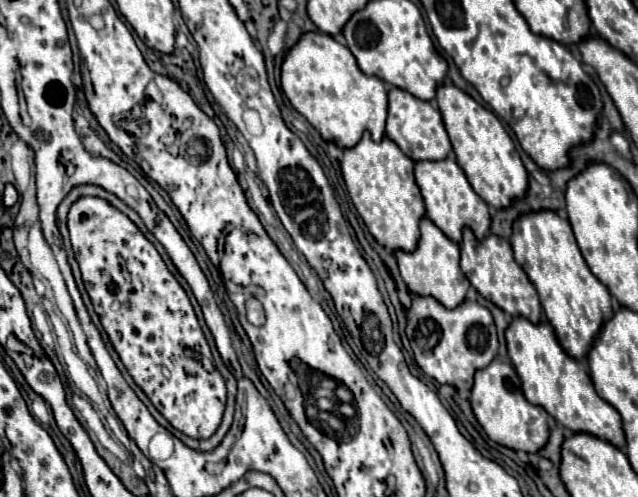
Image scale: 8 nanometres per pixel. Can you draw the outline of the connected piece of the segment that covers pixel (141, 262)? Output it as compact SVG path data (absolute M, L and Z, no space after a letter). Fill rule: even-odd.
M97 196L77 198L67 214L67 226L85 290L115 352L119 354L135 384L147 394L153 406L171 422L175 430L195 440L211 438L221 424L227 390L223 376L213 366L209 344L201 332L193 306L181 284L167 270L159 252L143 236L143 232L107 200ZM163 368L169 370L169 378L163 376Z

